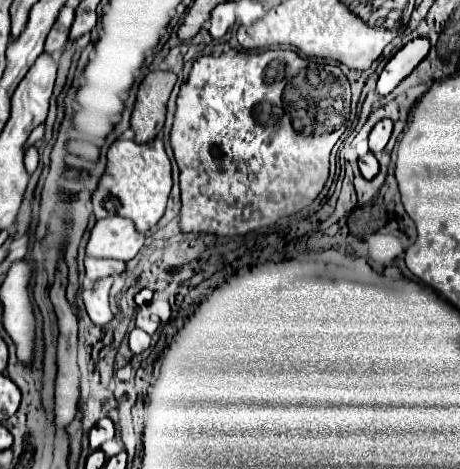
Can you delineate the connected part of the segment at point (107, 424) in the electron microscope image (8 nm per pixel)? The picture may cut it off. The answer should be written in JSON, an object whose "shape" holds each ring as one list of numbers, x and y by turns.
{"shape":[[104,417,90,429,90,447,100,449,100,445,112,437,114,437,114,423,108,417]]}

